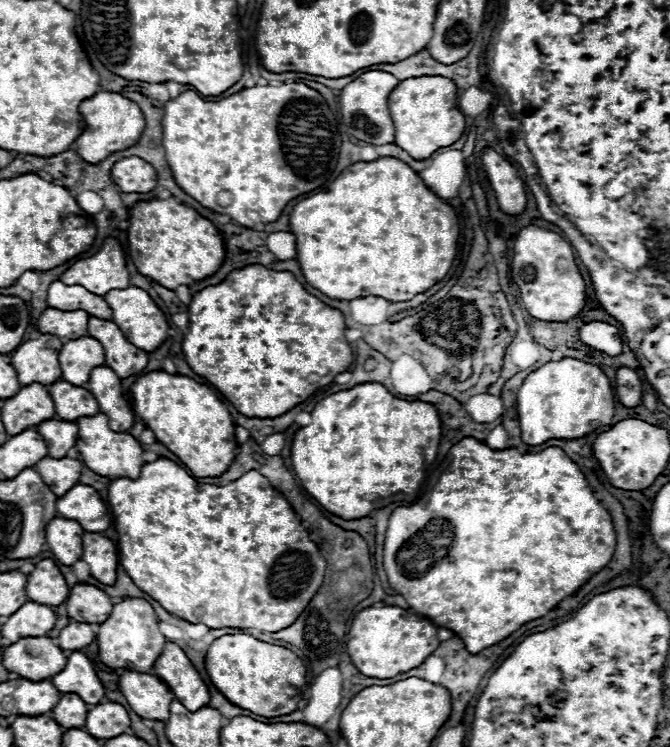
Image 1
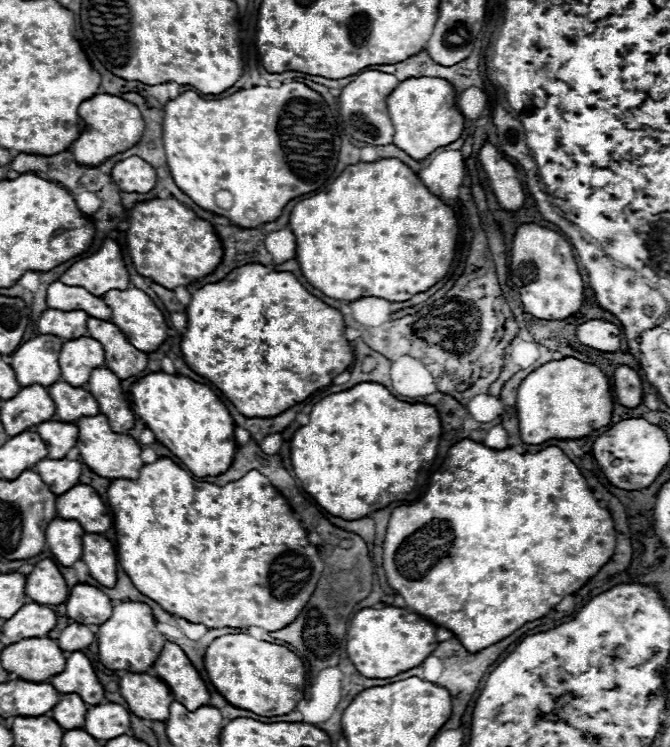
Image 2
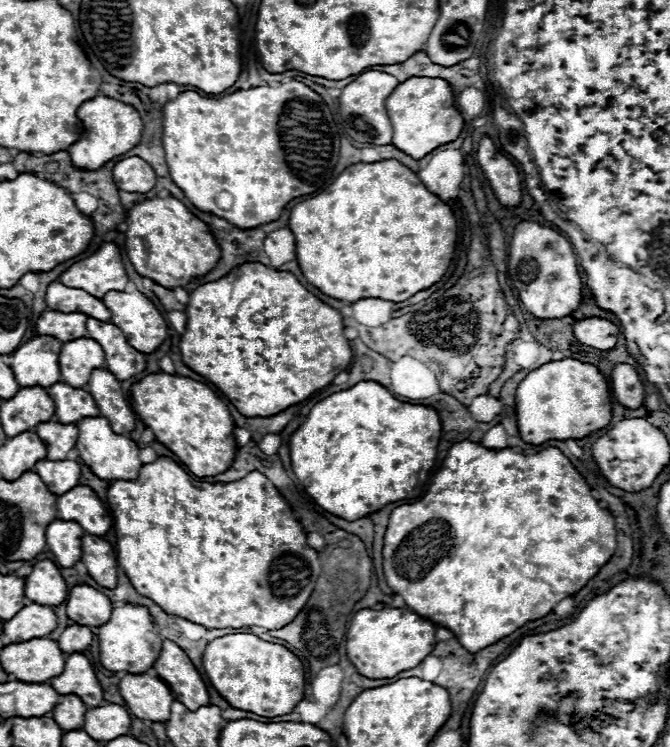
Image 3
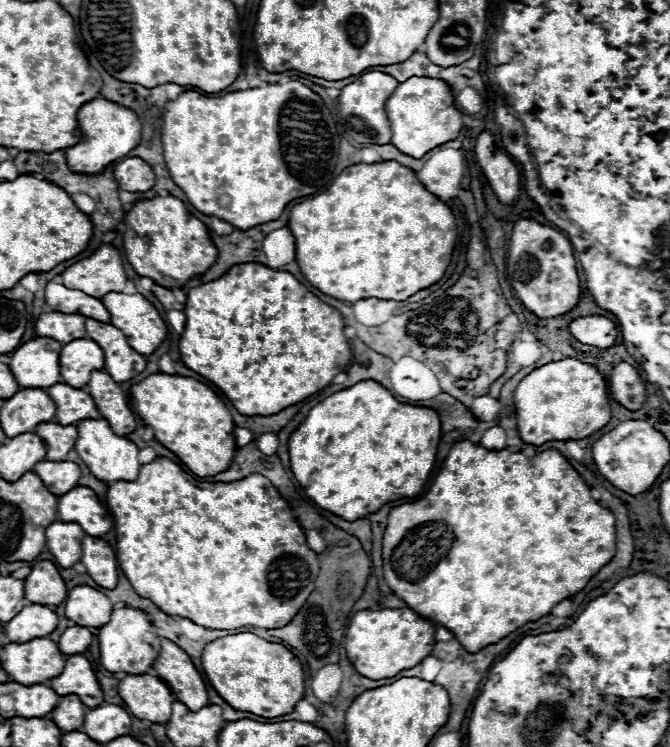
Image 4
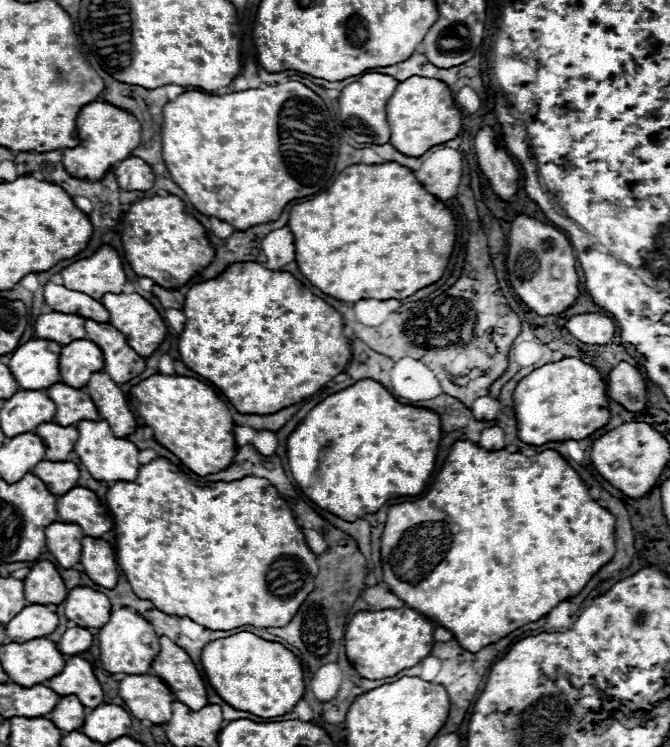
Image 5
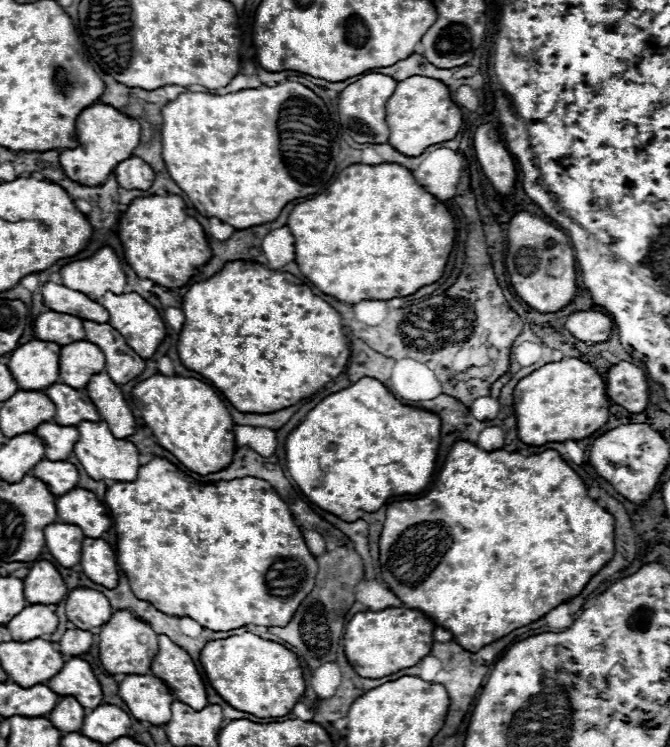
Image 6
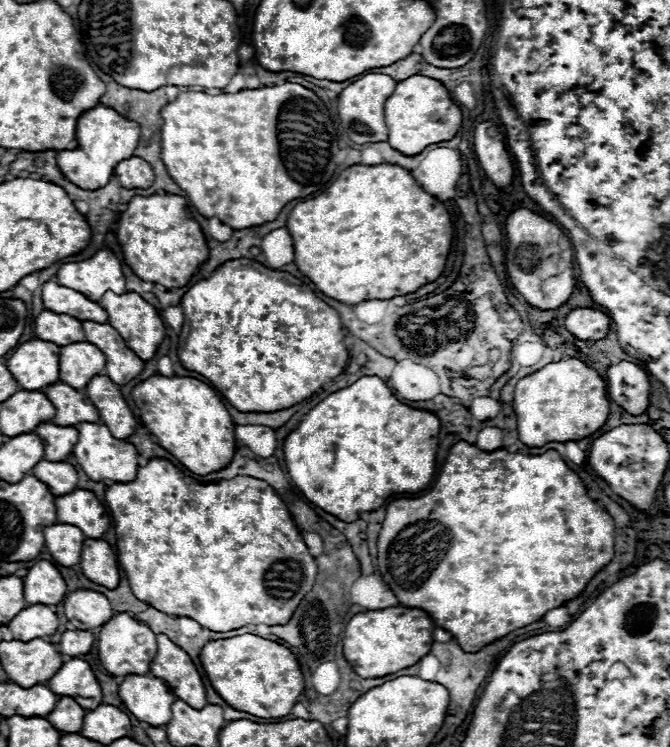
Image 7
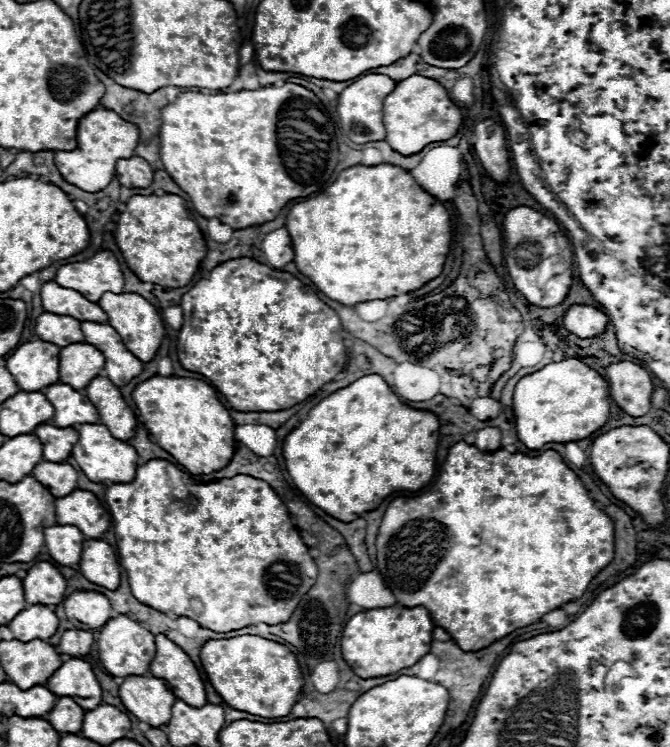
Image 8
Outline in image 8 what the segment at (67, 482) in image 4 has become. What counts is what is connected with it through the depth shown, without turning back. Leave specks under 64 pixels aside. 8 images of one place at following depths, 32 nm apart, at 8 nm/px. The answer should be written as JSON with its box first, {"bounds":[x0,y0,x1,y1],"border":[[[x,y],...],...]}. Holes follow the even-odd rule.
{"bounds":[30,460,78,498],"border":[[[42,460],[34,466],[34,470],[30,474],[36,476],[36,480],[40,480],[40,484],[44,484],[48,488],[48,492],[52,492],[52,496],[56,496],[56,498],[62,498],[76,490],[78,474],[70,464]]]}

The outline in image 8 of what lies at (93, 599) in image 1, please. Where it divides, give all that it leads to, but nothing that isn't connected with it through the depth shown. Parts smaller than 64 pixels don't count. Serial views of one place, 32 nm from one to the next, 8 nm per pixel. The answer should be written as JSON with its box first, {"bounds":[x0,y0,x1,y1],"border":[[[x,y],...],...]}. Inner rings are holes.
{"bounds":[64,590,112,628],"border":[[[76,590],[64,600],[64,610],[68,620],[76,628],[100,628],[112,618],[112,606],[108,598],[100,592]]]}

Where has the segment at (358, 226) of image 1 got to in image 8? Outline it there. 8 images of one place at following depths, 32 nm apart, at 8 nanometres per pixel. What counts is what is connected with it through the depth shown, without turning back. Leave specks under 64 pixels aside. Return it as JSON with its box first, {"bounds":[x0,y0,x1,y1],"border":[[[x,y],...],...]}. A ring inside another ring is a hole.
{"bounds":[286,164,452,306],"border":[[[358,164],[342,170],[338,180],[320,196],[300,202],[290,210],[286,228],[296,248],[294,264],[298,270],[306,274],[322,294],[344,306],[356,306],[360,300],[386,300],[422,288],[440,276],[452,240],[450,216],[444,204],[424,192],[408,170],[394,164]]]}

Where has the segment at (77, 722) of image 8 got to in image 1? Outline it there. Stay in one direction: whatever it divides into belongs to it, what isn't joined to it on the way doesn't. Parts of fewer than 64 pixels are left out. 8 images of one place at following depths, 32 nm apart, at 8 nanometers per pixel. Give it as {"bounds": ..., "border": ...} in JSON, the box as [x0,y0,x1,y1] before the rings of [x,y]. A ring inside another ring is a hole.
{"bounds":[52,694,86,728],"border":[[[62,694],[60,702],[52,710],[52,718],[64,728],[82,728],[86,724],[86,702],[76,694]]]}

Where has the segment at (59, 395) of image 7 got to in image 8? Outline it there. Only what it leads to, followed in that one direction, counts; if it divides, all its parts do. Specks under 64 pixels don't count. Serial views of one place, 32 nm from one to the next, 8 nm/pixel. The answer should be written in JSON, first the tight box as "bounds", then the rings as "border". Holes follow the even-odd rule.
{"bounds":[42,384,100,428],"border":[[[52,384],[42,390],[42,394],[52,402],[54,406],[54,418],[52,424],[60,428],[76,426],[76,424],[96,424],[100,422],[98,410],[94,404],[74,390],[68,384]]]}

